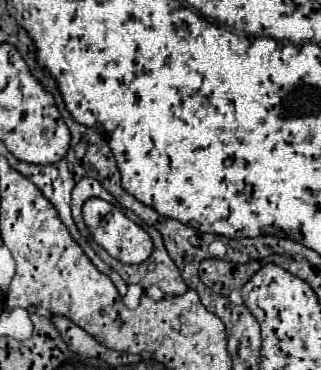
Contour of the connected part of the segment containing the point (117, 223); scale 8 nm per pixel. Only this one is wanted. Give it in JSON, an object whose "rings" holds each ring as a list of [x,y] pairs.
{"rings":[[[90,198],[84,208],[84,222],[90,230],[90,234],[94,236],[94,240],[112,256],[118,258],[124,264],[142,264],[150,254],[152,254],[152,238],[150,234],[138,226],[136,222],[132,222],[118,206],[102,200],[102,198]]]}

